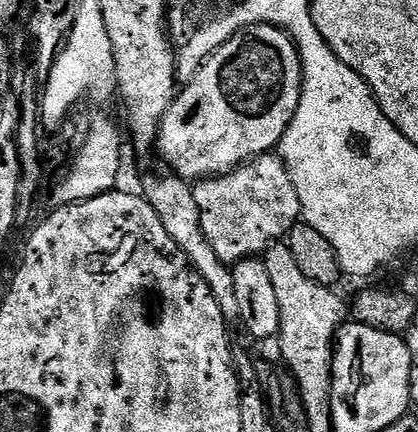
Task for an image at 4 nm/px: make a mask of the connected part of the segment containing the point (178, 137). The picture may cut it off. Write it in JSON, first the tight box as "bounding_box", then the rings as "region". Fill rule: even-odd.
{"bounding_box":[157,24,303,182],"region":[[[250,24],[230,36],[208,60],[203,61],[198,74],[182,85],[165,118],[159,123],[157,152],[163,155],[164,162],[171,167],[168,169],[181,180],[198,182],[232,172],[240,164],[254,160],[256,156],[274,153],[283,141],[289,118],[299,105],[299,91],[303,88],[301,62],[295,64],[295,72],[279,72],[279,84],[287,84],[287,88],[283,88],[283,96],[279,96],[279,88],[275,88],[275,80],[267,80],[267,76],[263,76],[263,96],[267,96],[267,108],[271,108],[271,112],[267,112],[267,124],[263,124],[263,128],[235,128],[235,104],[239,104],[239,100],[235,100],[231,92],[239,88],[239,76],[211,76],[211,72],[255,72],[255,68],[259,68],[259,60],[291,60],[291,56],[298,55],[290,36],[272,24]]]}

